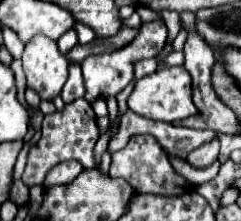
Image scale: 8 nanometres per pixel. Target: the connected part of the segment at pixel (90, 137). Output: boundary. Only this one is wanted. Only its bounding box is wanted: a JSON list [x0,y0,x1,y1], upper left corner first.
[22,98,100,186]

